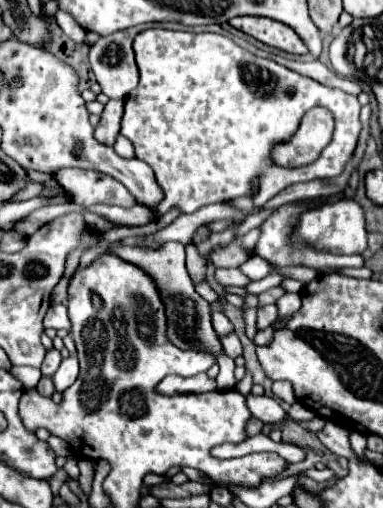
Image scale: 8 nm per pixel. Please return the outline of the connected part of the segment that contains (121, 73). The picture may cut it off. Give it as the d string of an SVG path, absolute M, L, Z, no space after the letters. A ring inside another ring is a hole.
M139 25L139 27L131 27L127 31L119 31L107 37L99 37L93 45L89 45L89 63L95 74L96 81L101 85L101 91L109 97L109 99L125 99L127 93L131 89L137 87L139 83L139 69L137 68L135 55L133 55L133 39L139 31L147 29L147 25Z

